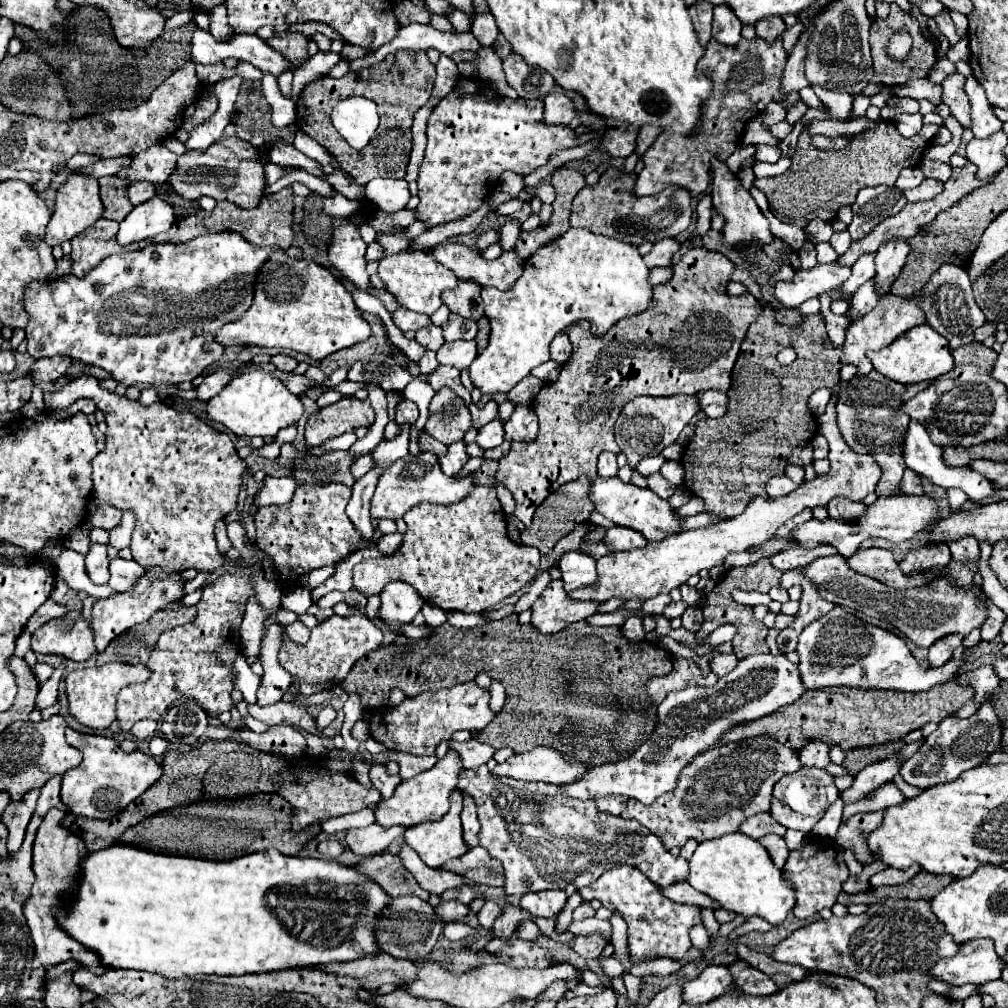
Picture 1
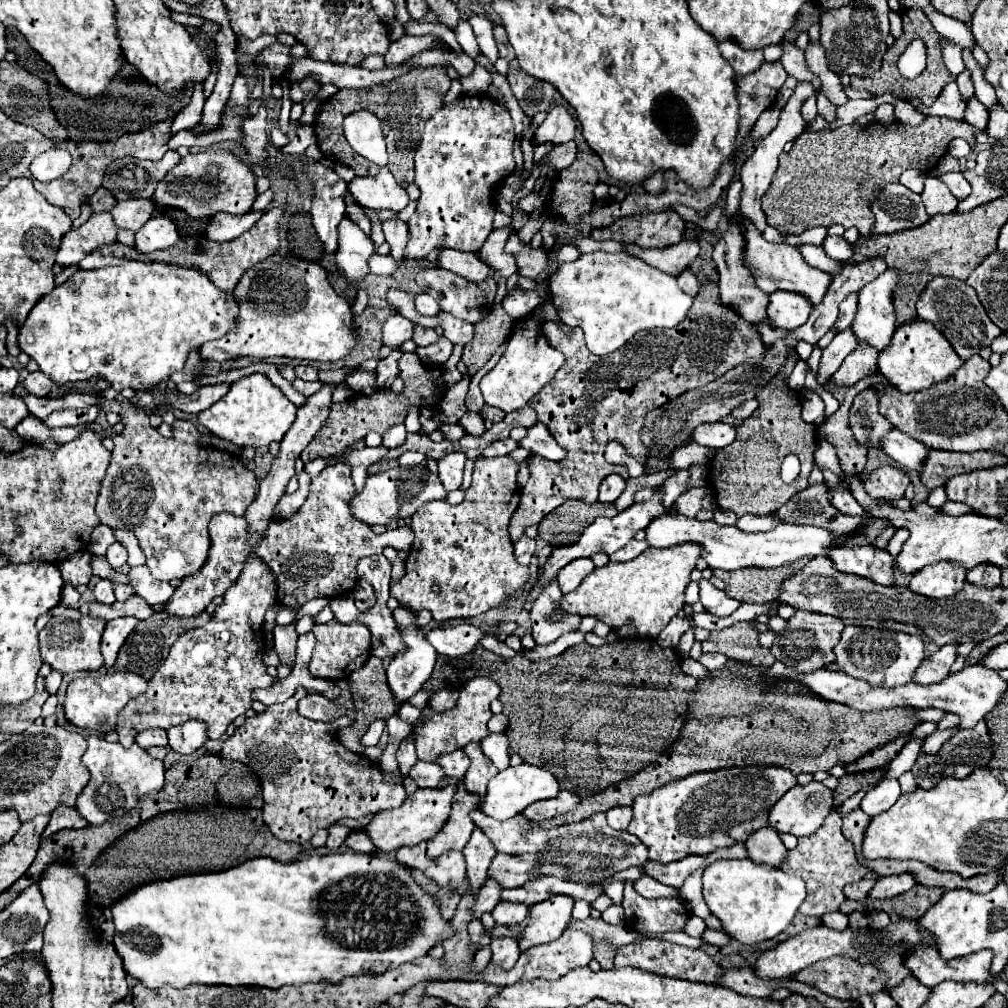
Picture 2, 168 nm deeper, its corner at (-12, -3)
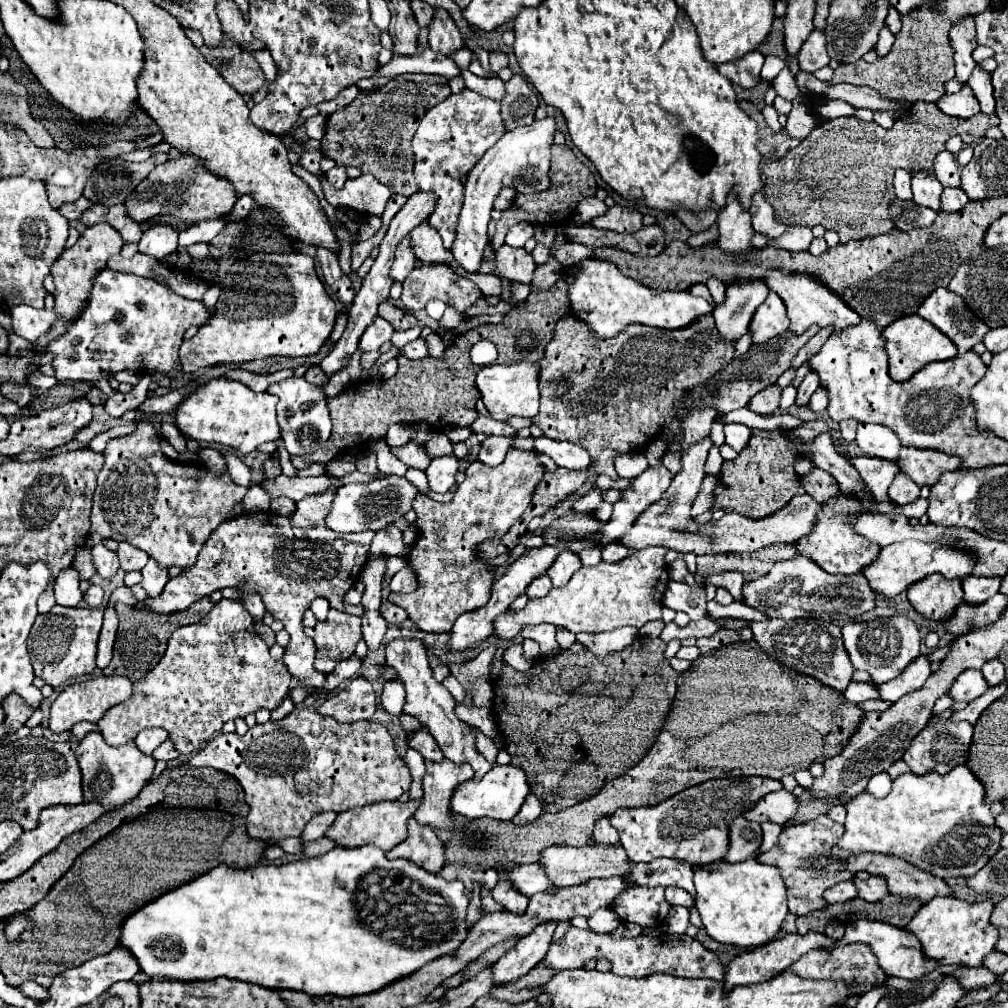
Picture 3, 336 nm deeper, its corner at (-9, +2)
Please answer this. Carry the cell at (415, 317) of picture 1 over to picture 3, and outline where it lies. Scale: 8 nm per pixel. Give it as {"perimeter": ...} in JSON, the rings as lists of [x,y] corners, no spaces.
{"perimeter":[[[375,318],[375,322],[369,324],[367,330],[361,334],[359,350],[361,352],[375,352],[381,348],[381,344],[391,340],[391,334],[393,334],[393,326],[383,318]]]}

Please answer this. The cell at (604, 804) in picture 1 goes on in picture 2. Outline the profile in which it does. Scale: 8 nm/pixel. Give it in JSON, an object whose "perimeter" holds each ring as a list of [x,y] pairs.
{"perimeter":[[[612,807],[608,813],[608,825],[614,829],[628,829],[628,823],[632,819],[632,807]]]}

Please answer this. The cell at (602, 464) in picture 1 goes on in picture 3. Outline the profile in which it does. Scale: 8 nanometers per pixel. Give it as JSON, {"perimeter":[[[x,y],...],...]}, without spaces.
{"perimeter":[[[589,490],[583,498],[575,500],[573,506],[571,506],[571,512],[593,512],[597,508],[597,504],[601,502],[601,490]]]}

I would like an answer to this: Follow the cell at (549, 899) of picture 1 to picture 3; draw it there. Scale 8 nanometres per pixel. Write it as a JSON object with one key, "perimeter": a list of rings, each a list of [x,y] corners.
{"perimeter":[[[547,922],[537,926],[537,930],[521,938],[503,958],[499,958],[491,968],[493,986],[517,980],[525,976],[533,966],[537,966],[543,960],[545,950],[549,950],[555,928],[557,922]]]}

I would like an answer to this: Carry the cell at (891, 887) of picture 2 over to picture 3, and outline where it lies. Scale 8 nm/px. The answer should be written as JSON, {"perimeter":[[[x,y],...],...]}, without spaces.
{"perimeter":[[[871,876],[867,882],[859,880],[859,878],[853,878],[853,884],[859,892],[859,898],[867,900],[867,902],[877,902],[881,900],[883,896],[889,894],[889,888],[887,888],[887,882],[879,876]]]}

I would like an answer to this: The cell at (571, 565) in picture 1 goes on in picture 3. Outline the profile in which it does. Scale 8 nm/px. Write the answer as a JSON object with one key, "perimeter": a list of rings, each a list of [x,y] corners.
{"perimeter":[[[563,550],[553,566],[547,570],[547,576],[551,578],[553,586],[565,586],[569,582],[569,578],[573,576],[573,572],[577,572],[581,568],[581,560],[575,552],[569,552],[569,550]]]}

